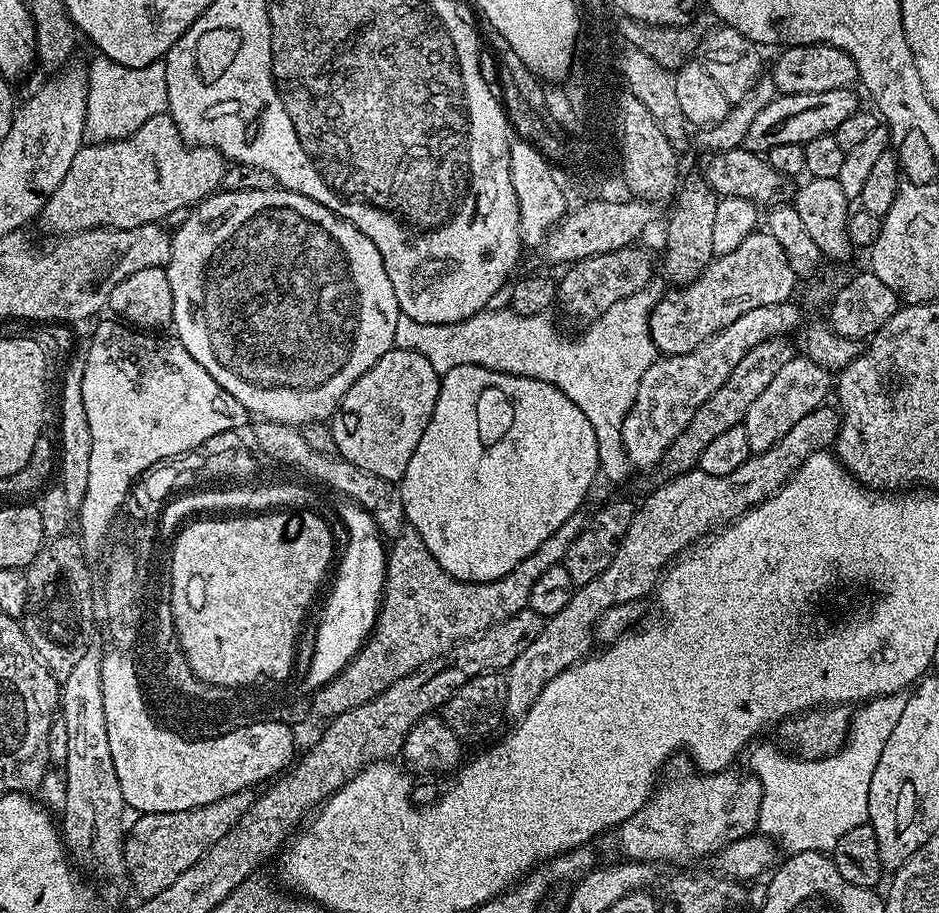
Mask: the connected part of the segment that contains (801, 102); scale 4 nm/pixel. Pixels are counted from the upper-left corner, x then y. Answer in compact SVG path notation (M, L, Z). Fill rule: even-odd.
M839 88L838 90L818 90L818 94L790 94L789 96L777 95L774 100L764 106L761 111L754 117L754 122L750 124L749 130L746 132L746 136L743 140L742 147L747 152L754 152L757 154L766 154L774 146L790 146L791 144L802 144L810 142L810 138L822 138L823 136L830 136L835 133L838 126L842 126L842 122L846 122L846 118L850 118L850 114L854 114L858 111L858 104L856 104L855 91L852 88Z

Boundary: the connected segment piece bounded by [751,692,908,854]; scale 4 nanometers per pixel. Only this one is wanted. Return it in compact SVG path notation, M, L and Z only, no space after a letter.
M896 692L857 707L850 720L847 740L831 756L805 758L779 752L768 744L753 747L751 771L762 786L759 831L788 854L831 853L842 834L868 820L870 778L874 778L874 766L878 766L886 741L902 719L907 701L904 692Z

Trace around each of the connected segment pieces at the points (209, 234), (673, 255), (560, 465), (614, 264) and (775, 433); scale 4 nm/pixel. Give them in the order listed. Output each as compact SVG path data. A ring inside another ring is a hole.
M279 186L266 190L250 190L249 192L217 191L200 201L186 215L185 221L172 232L172 249L170 262L166 269L170 278L170 294L174 294L174 318L172 328L175 339L180 341L190 354L253 417L273 420L279 424L303 426L324 422L335 413L336 407L342 402L346 390L382 358L394 346L394 326L398 326L401 316L398 298L394 298L394 286L390 286L390 274L386 274L386 266L382 262L382 254L362 230L358 230L348 220L336 216L326 206L314 202L297 192L290 192Z
M699 172L688 173L683 177L674 200L676 210L673 212L666 228L662 268L671 281L670 284L683 287L692 284L698 274L714 258L711 232L714 230L715 211L719 197Z
M454 366L449 372L443 373L440 382L438 402L434 406L434 414L426 426L426 434L418 441L418 450L414 450L414 458L410 458L410 466L406 466L406 474L398 481L404 518L407 527L418 530L422 542L426 542L426 550L438 558L438 566L446 570L454 578L465 580L471 584L500 580L510 570L517 568L523 560L530 558L566 518L570 518L585 506L584 499L596 480L596 472L601 471L598 458L598 438L594 438L594 426L586 419L586 414L578 410L562 390L550 386L550 382L538 382L525 376L507 376L494 370L486 370L482 366Z
M629 246L606 254L577 260L575 264L563 269L564 277L558 280L558 304L561 304L572 316L581 316L584 322L597 320L616 300L626 298L635 292L643 292L649 287L648 279L652 276L652 260L640 249L640 246Z
M803 354L793 355L792 360L786 362L786 366L778 370L778 374L774 374L770 386L766 386L762 394L758 394L754 406L750 406L746 414L743 425L746 438L750 438L752 453L770 450L770 446L774 446L786 434L790 434L790 430L794 430L794 426L798 426L798 422L802 422L806 414L810 414L827 401L824 399L830 396L833 388L834 376L829 369L823 368L818 362L809 360Z

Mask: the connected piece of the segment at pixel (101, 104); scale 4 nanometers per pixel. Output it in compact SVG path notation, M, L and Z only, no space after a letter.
M97 55L88 69L88 101L86 102L86 126L84 138L90 144L106 144L110 140L126 140L138 126L150 122L150 118L162 116L168 110L166 94L166 66L163 60L155 60L141 68L122 66L118 62Z

